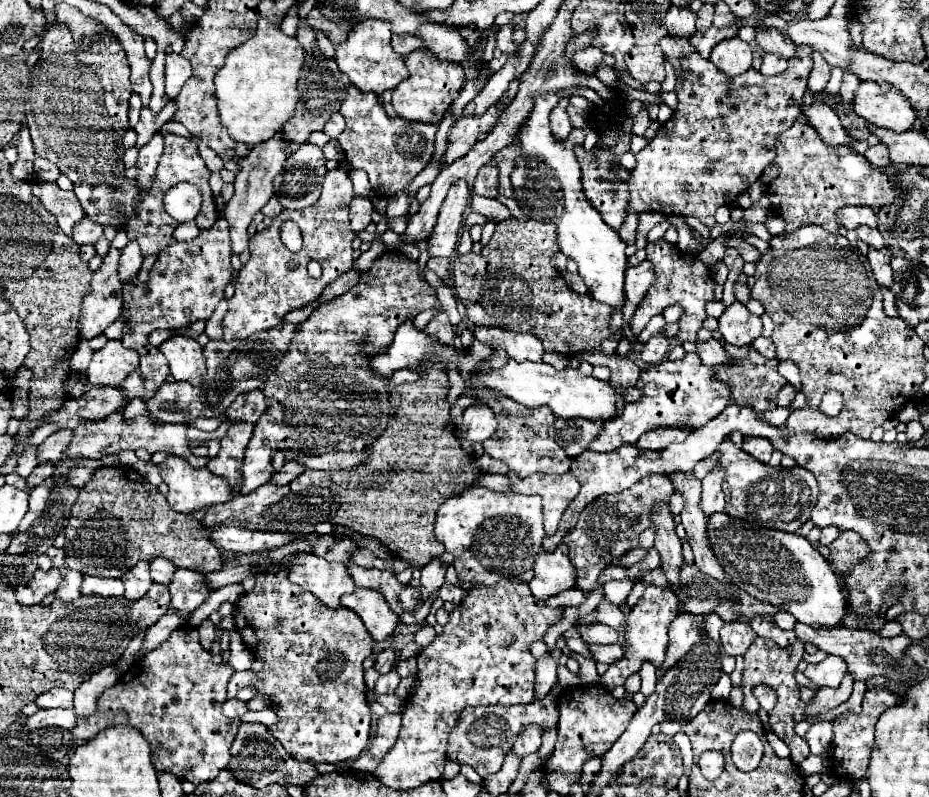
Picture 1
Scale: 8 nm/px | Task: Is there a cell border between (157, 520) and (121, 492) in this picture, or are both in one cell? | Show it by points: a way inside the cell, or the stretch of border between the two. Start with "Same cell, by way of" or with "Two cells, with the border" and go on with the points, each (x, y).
Same cell, by way of (129, 525)

